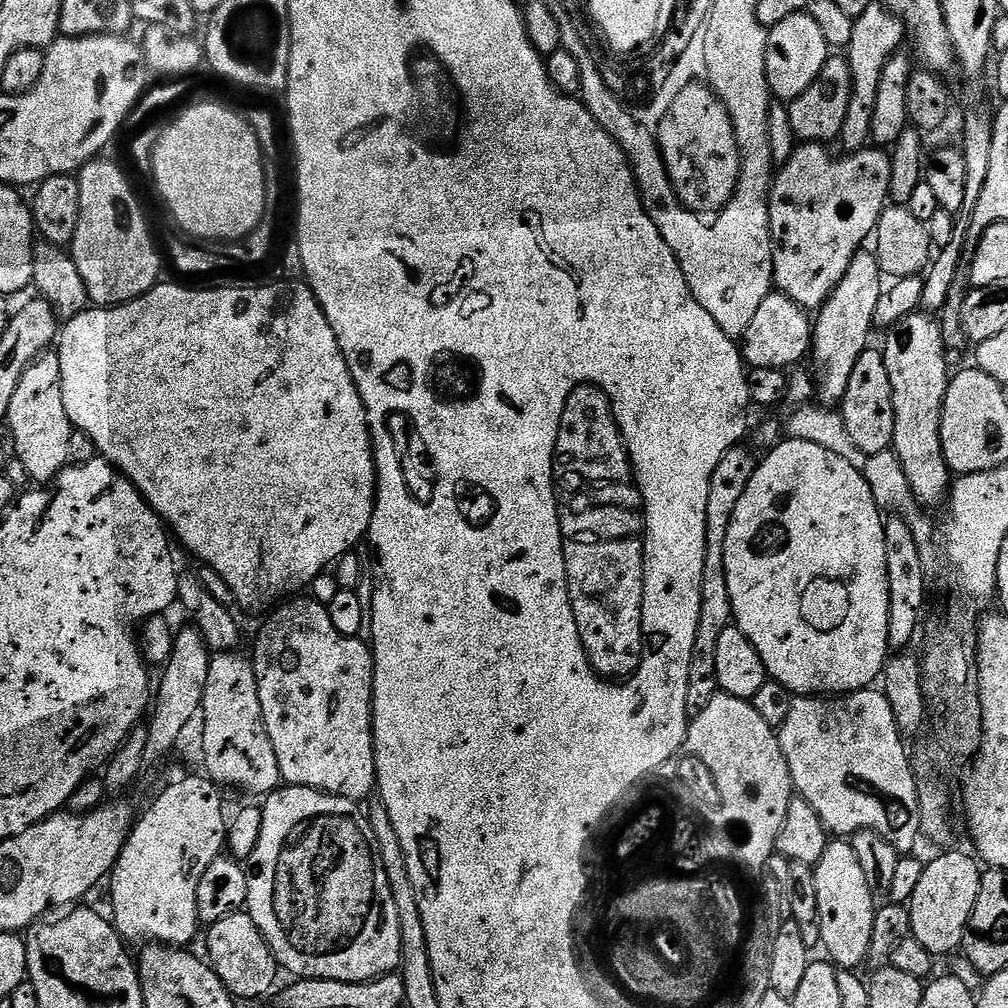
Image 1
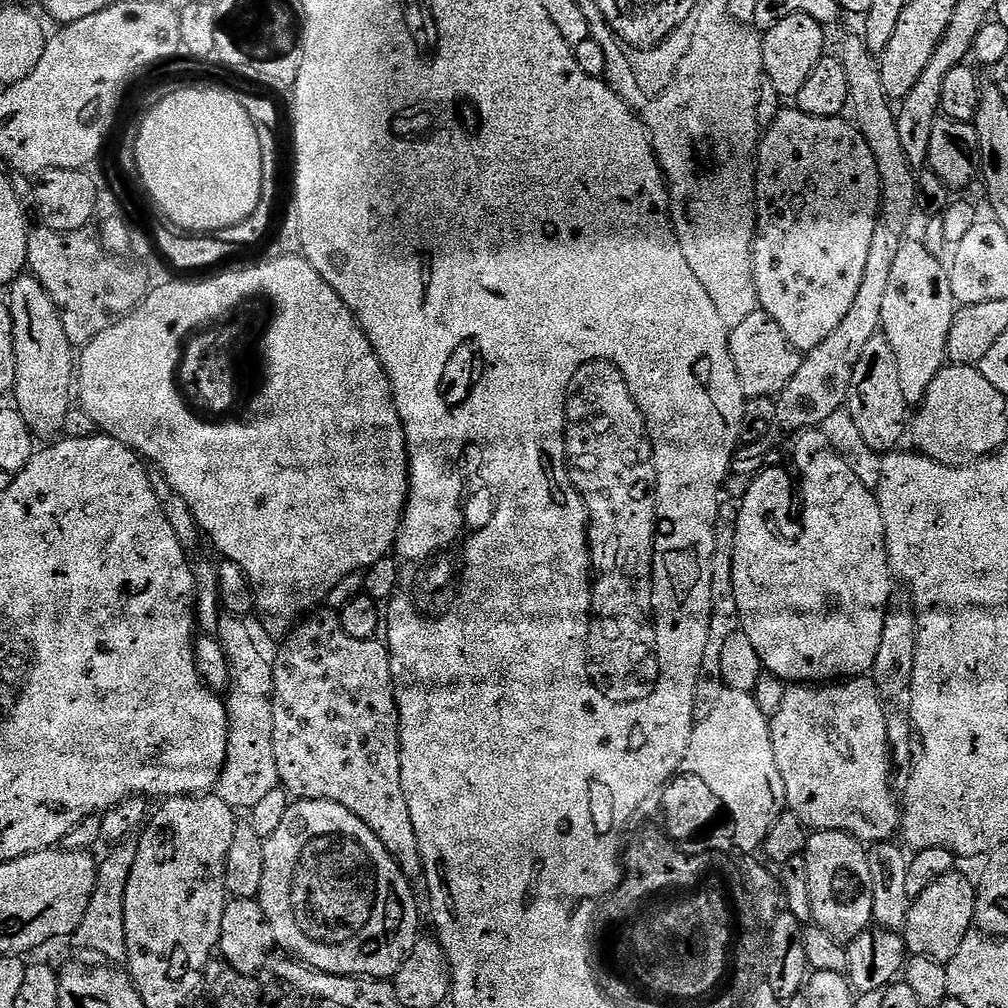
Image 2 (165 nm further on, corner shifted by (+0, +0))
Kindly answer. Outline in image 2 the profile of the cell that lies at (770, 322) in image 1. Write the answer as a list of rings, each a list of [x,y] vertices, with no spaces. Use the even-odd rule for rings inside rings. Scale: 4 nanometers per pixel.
[[[757,310],[744,319],[738,327],[728,333],[730,354],[734,358],[734,366],[738,370],[738,378],[744,387],[745,397],[770,396],[776,398],[784,387],[797,374],[801,363],[801,353],[782,334],[782,326],[770,318],[770,314]]]

